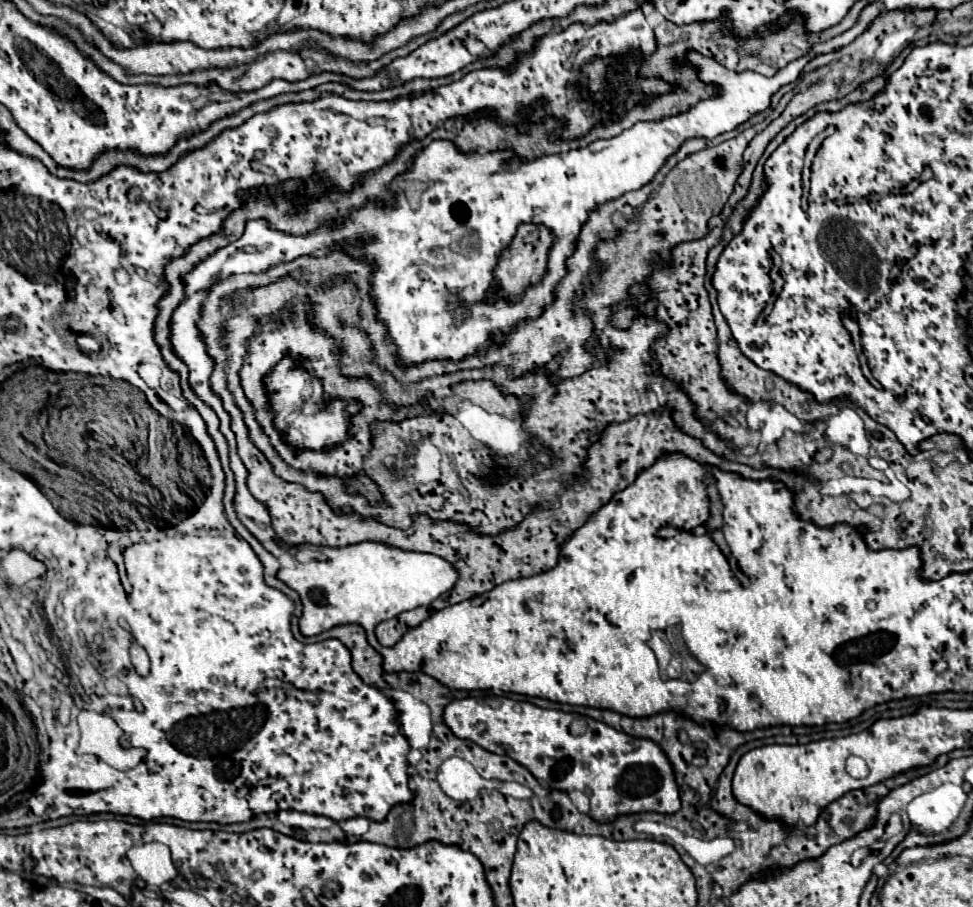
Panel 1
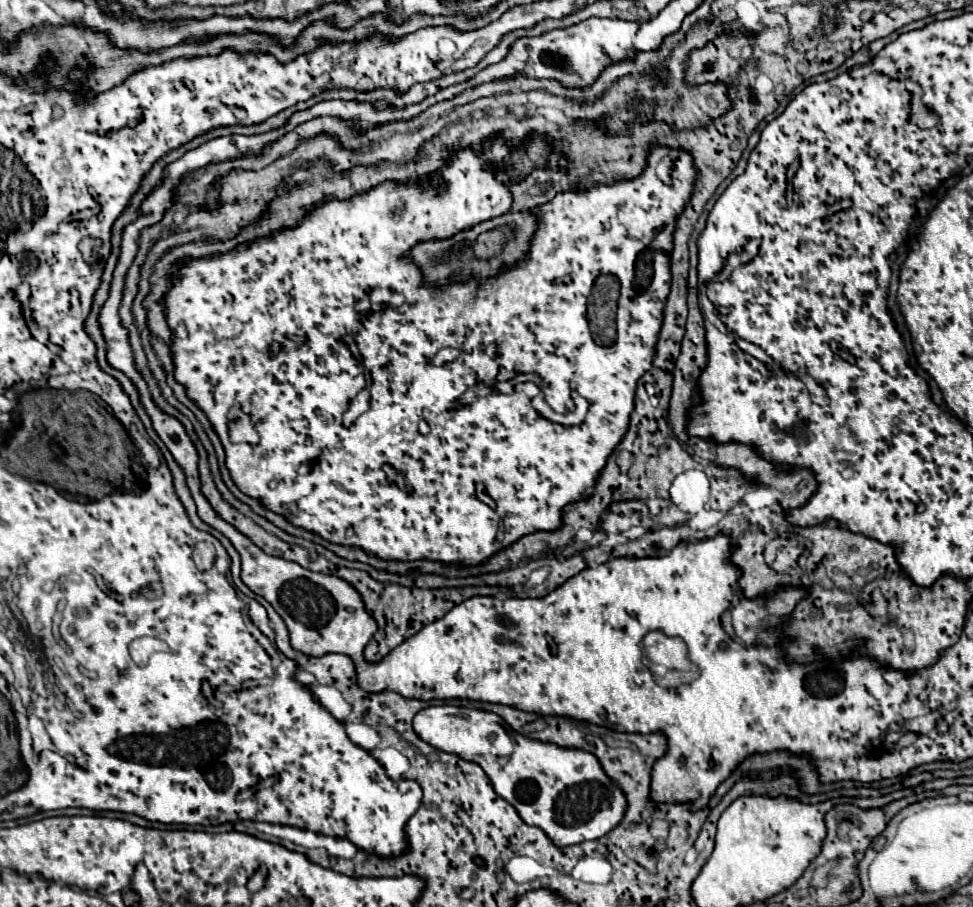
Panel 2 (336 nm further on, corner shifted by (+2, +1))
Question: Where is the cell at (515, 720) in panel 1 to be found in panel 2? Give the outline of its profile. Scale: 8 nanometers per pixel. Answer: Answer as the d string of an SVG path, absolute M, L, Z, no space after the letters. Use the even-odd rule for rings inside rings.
M450 704L428 706L420 710L414 716L414 730L430 746L442 752L458 754L464 760L480 764L488 774L488 778L492 780L496 794L508 800L518 810L518 814L526 824L542 828L556 846L570 846L570 844L580 844L584 840L598 840L606 836L612 828L616 828L626 816L628 810L626 794L612 782L612 778L608 778L608 774L604 774L600 762L596 762L596 756L588 750L562 748L552 742L540 742L524 734L514 734L514 730L506 726L504 718L494 712L450 706Z

